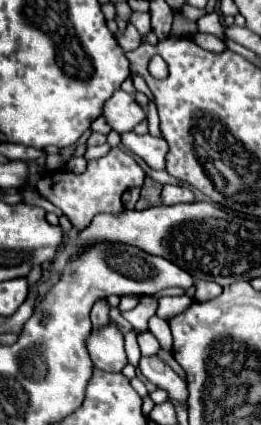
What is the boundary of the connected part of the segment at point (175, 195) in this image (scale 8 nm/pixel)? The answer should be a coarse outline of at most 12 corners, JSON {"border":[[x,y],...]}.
{"border":[[164,186],[162,204],[192,202],[194,194],[186,186]]}

